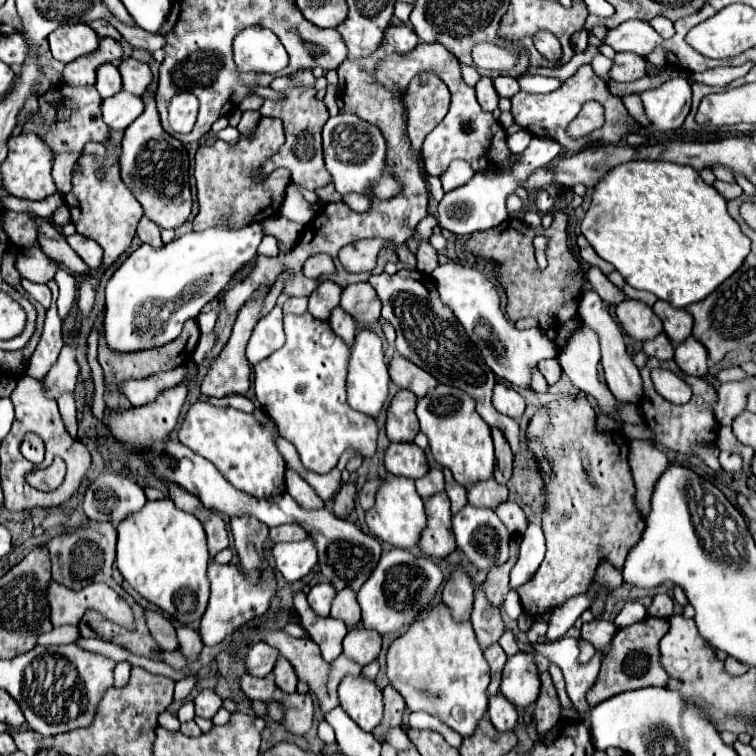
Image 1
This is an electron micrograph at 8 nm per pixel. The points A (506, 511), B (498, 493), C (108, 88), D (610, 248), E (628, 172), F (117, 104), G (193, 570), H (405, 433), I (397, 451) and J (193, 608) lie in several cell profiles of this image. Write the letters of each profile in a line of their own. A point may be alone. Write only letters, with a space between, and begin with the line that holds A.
A
B
C
D E
F
G J
H
I

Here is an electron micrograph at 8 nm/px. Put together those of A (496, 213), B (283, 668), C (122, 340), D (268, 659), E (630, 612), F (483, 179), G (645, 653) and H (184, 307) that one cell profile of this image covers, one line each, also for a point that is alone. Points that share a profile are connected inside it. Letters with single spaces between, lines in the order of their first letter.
A F
B
C H
D
E
G

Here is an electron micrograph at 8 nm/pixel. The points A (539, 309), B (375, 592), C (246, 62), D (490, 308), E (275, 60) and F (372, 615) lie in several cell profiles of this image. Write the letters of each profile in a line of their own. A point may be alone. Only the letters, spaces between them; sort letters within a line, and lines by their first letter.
A
B F
C E
D

